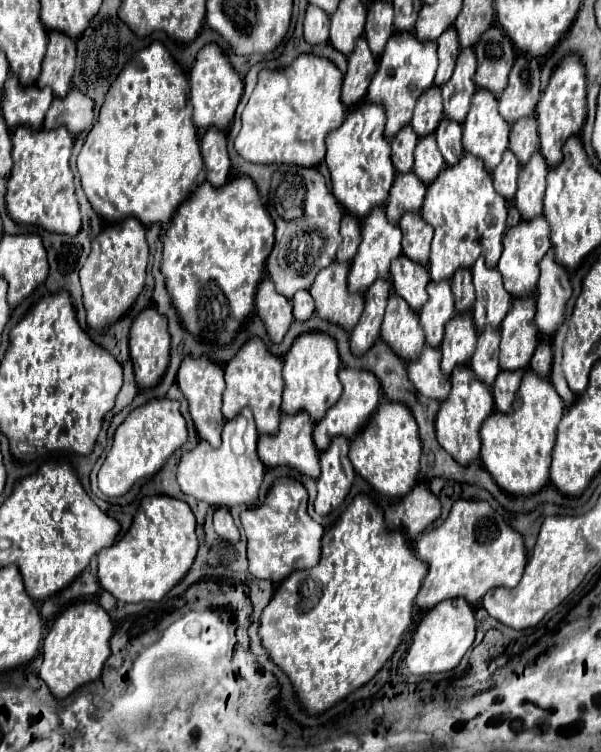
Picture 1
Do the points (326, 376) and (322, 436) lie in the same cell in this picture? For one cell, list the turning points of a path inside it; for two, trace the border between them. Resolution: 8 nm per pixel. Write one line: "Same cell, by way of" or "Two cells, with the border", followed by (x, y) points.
Two cells, with the border (315, 424), (320, 422), (320, 419), (324, 418), (327, 410), (339, 401), (343, 387), (338, 373), (340, 367), (343, 366)

